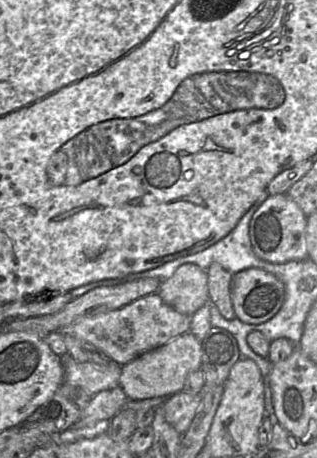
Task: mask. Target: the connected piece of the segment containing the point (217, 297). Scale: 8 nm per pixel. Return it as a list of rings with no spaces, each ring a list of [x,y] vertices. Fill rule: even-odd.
[[[213,262],[207,271],[210,303],[214,303],[224,318],[236,317],[231,299],[233,274],[221,264]]]

